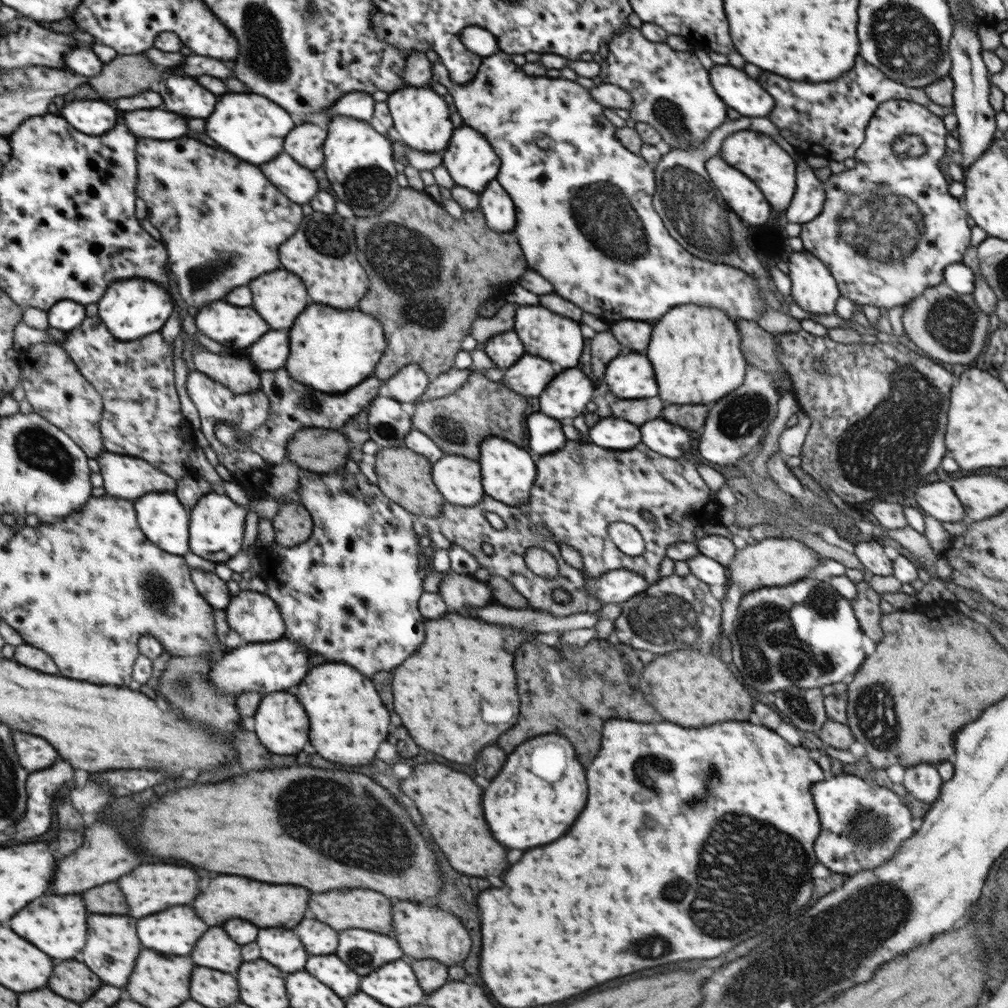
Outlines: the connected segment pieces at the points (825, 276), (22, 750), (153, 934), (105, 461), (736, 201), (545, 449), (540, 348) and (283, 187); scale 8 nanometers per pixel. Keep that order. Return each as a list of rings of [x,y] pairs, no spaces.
[[[806,250],[794,251],[789,258],[789,270],[794,302],[808,313],[834,316],[841,295],[826,265]]]
[[[24,731],[14,732],[14,744],[18,746],[18,756],[22,760],[21,764],[30,773],[52,767],[53,763],[60,757],[57,748],[54,748],[54,745],[50,744],[45,738]]]
[[[186,906],[168,908],[166,912],[158,912],[158,916],[138,920],[138,936],[142,936],[146,948],[176,956],[190,954],[206,930],[208,924]]]
[[[102,452],[95,458],[110,496],[135,501],[148,493],[174,492],[177,480],[142,457]]]
[[[710,158],[705,162],[705,168],[723,201],[742,220],[758,226],[765,224],[772,214],[772,208],[750,178],[728,166],[722,158]]]
[[[536,411],[526,420],[528,426],[528,442],[533,455],[547,455],[561,449],[567,438],[562,434],[560,421]]]
[[[518,306],[515,316],[513,330],[520,336],[524,344],[525,353],[542,356],[542,359],[562,368],[574,368],[580,360],[584,338],[580,334],[580,324],[574,320],[568,320],[564,316],[558,316],[542,306]]]
[[[284,152],[260,168],[266,168],[266,178],[296,204],[309,204],[318,194],[318,182],[312,171],[296,164]]]

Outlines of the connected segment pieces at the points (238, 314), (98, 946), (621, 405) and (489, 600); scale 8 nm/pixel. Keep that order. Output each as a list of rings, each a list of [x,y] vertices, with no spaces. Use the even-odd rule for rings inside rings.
[[[226,300],[210,303],[209,307],[192,313],[197,330],[223,346],[232,344],[234,348],[248,348],[268,332],[268,324],[256,310],[238,308]]]
[[[94,914],[90,916],[90,944],[86,944],[84,962],[102,976],[104,984],[112,986],[126,986],[128,978],[134,970],[136,958],[140,954],[140,940],[136,936],[136,920],[130,916],[106,916],[106,914]]]
[[[656,396],[652,400],[618,400],[610,408],[612,408],[614,418],[630,420],[632,424],[640,426],[652,418],[658,418],[662,414],[664,406],[666,406],[666,402],[662,402]]]
[[[452,570],[442,573],[444,575],[438,593],[447,606],[452,606],[456,612],[464,612],[464,608],[472,610],[498,603],[492,597],[487,582],[474,581],[472,575],[459,574]]]

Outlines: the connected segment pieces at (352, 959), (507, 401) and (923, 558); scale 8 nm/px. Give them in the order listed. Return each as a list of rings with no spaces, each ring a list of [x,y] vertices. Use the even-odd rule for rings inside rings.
[[[350,928],[340,932],[336,956],[356,974],[366,976],[386,962],[402,958],[403,950],[395,936]]]
[[[473,371],[452,394],[416,402],[412,426],[429,436],[444,454],[462,454],[478,460],[481,442],[488,436],[498,436],[522,447],[522,419],[528,408],[526,399],[526,396],[510,390],[503,381],[494,382]]]
[[[910,525],[896,530],[886,529],[884,536],[890,536],[897,540],[906,550],[909,550],[924,567],[935,567],[939,559],[935,550],[931,547],[925,534],[914,530]]]

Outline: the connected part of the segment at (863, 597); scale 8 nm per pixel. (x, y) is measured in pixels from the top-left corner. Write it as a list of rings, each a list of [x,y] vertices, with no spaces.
[[[866,581],[855,583],[857,595],[852,600],[854,614],[858,619],[859,625],[866,636],[874,642],[882,640],[882,627],[880,624],[881,616],[879,595]]]

